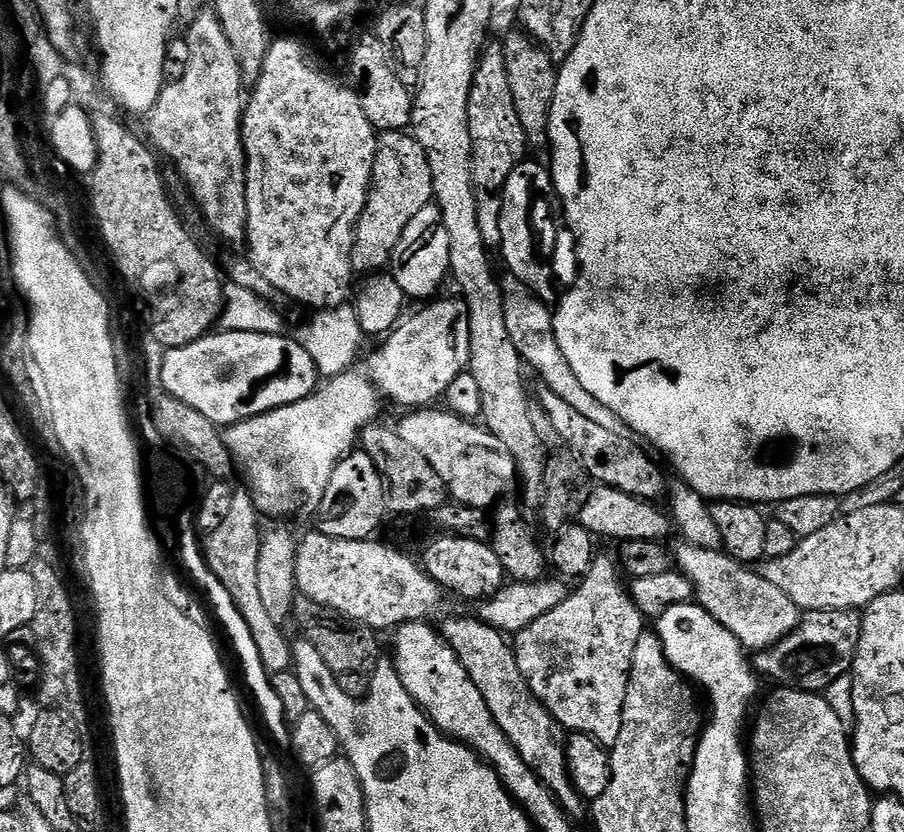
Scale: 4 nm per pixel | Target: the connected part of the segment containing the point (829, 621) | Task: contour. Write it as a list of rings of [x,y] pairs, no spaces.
[[[859,611],[841,612],[835,618],[812,618],[801,623],[799,628],[772,648],[757,651],[754,668],[761,677],[769,676],[776,684],[784,684],[785,689],[801,692],[823,693],[823,688],[831,686],[835,680],[845,679],[851,673],[856,657],[856,647],[860,637]]]

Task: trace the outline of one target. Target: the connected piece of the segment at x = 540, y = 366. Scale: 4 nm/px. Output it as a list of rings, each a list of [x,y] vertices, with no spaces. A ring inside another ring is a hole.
[[[505,275],[502,280],[504,290],[504,309],[506,310],[506,330],[510,334],[510,342],[514,342],[514,350],[518,350],[520,359],[524,361],[529,369],[532,368],[540,375],[543,387],[547,391],[553,392],[555,396],[562,398],[564,402],[582,418],[590,418],[597,426],[602,426],[606,430],[616,428],[618,421],[616,415],[602,402],[595,400],[586,390],[582,390],[582,382],[574,378],[574,370],[570,370],[570,364],[562,354],[558,346],[558,338],[554,334],[555,315],[551,307],[547,308],[539,300],[537,293],[529,288],[517,276]]]

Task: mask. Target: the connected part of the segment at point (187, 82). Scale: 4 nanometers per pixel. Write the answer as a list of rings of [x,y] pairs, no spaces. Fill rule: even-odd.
[[[205,10],[187,29],[190,58],[186,74],[173,84],[165,83],[158,102],[147,113],[151,143],[161,157],[164,156],[180,171],[196,208],[208,228],[224,240],[245,239],[248,231],[248,165],[244,154],[244,110],[246,107],[246,81],[240,72],[240,63],[230,46],[224,27],[217,20],[215,11]]]

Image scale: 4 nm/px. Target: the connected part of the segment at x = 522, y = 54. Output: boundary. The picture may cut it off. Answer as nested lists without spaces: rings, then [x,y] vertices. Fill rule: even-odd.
[[[523,31],[512,32],[502,41],[504,65],[510,82],[510,90],[516,99],[518,118],[529,145],[544,144],[548,131],[548,115],[556,89],[557,61],[553,60],[531,36]]]

